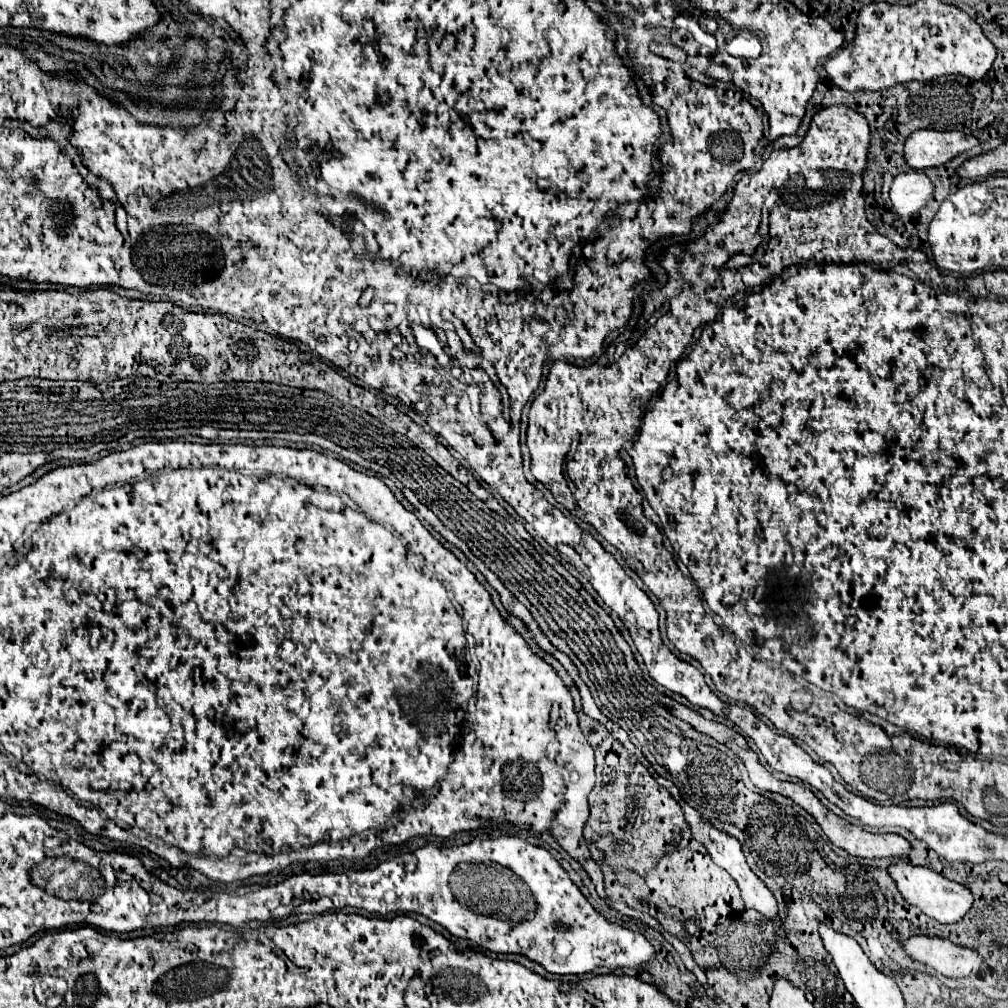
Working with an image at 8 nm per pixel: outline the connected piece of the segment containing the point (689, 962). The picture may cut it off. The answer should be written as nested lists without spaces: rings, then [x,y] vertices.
[[[670,937],[670,943],[676,947],[676,951],[680,953],[680,957],[682,957],[682,961],[684,961],[684,965],[698,977],[698,981],[702,983],[702,985],[706,985],[706,975],[704,975],[704,971],[694,963],[694,959],[692,959],[692,955],[690,955],[690,951],[676,939],[676,937]]]

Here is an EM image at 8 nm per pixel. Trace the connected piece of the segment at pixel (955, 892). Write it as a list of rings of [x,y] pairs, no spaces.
[[[896,861],[888,867],[888,875],[896,883],[896,887],[906,903],[920,907],[928,917],[932,917],[940,923],[956,923],[972,907],[970,891],[964,885],[950,881],[944,875],[940,875],[928,867],[916,867],[916,865],[910,865],[906,861]]]

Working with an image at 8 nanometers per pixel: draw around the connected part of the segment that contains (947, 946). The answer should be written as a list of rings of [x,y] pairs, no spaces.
[[[908,937],[902,941],[902,949],[912,961],[932,967],[952,979],[978,973],[982,963],[976,951],[958,947],[942,937]]]

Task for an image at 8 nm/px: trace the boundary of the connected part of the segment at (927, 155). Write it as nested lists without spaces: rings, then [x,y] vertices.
[[[918,129],[906,137],[904,159],[912,169],[938,167],[962,151],[978,145],[978,139],[960,131]]]

